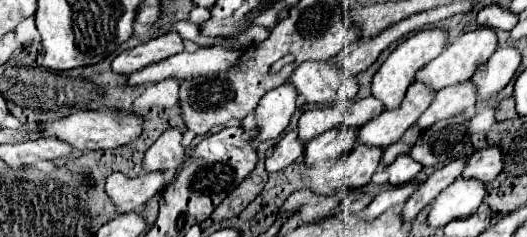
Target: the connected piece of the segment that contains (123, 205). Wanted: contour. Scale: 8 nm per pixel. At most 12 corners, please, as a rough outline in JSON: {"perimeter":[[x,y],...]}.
{"perimeter":[[111,174],[105,192],[117,214],[139,212],[165,186],[163,174]]}

